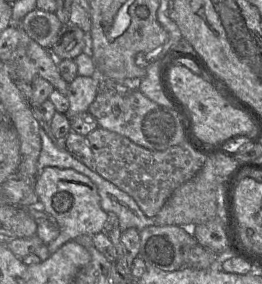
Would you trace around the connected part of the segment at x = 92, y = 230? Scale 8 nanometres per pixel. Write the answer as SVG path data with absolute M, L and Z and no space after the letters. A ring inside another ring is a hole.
M45 167L38 172L34 191L42 208L59 228L59 235L47 246L52 255L61 246L82 235L95 235L103 232L107 213L101 208L100 196L95 184L85 175L73 169Z

